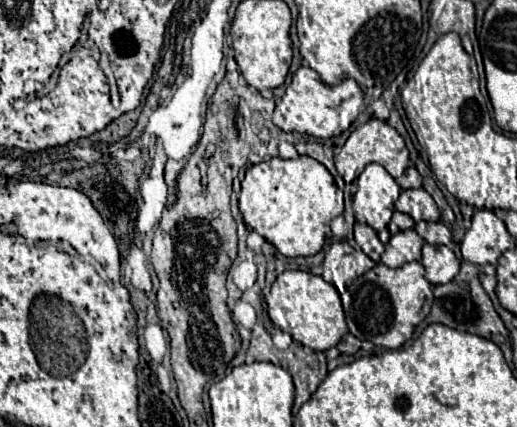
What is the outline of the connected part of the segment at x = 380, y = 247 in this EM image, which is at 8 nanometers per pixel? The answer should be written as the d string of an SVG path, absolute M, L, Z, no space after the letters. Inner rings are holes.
M356 222L354 224L354 238L366 256L370 256L374 262L380 262L380 256L384 252L384 244L380 242L378 234L370 226Z

